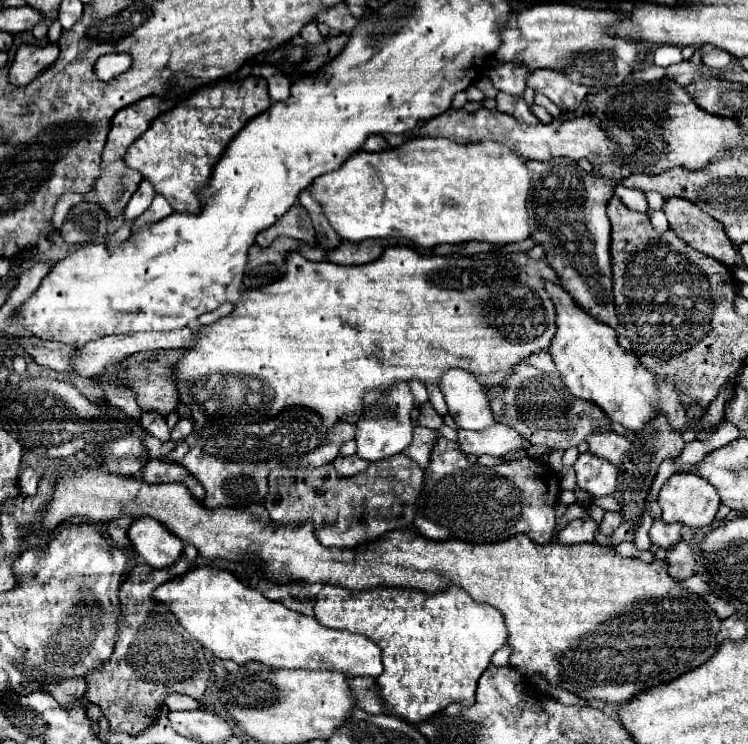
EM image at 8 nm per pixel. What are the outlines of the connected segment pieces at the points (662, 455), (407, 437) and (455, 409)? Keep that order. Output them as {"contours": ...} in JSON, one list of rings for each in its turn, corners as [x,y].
{"contours":[[[[660,412],[658,416],[652,418],[652,422],[648,422],[642,428],[640,436],[634,436],[632,440],[632,448],[628,450],[628,454],[624,456],[622,464],[620,464],[620,492],[622,492],[622,518],[624,522],[630,524],[638,524],[644,510],[646,510],[646,502],[648,502],[648,494],[650,494],[650,486],[658,474],[660,464],[666,458],[676,458],[684,448],[684,438],[680,432],[676,432],[668,420],[664,418],[664,414]]],[[[398,382],[384,390],[368,390],[362,398],[362,418],[356,422],[356,454],[370,462],[400,454],[412,442],[412,410],[414,396],[406,382]]],[[[452,368],[442,376],[438,386],[444,394],[448,414],[460,428],[482,430],[494,424],[484,386],[480,386],[472,374]]]]}

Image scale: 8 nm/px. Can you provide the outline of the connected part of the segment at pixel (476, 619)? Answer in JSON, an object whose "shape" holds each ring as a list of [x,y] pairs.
{"shape":[[[324,584],[317,597],[319,596],[325,598],[316,600],[314,612],[316,620],[322,626],[368,636],[376,646],[380,646],[384,672],[380,678],[376,678],[378,696],[386,708],[386,714],[402,718],[410,724],[420,724],[440,714],[452,702],[472,706],[476,702],[478,678],[488,668],[492,654],[508,640],[502,614],[490,604],[474,602],[458,586],[450,586],[446,592],[426,594],[408,588],[374,588],[364,592],[351,592],[339,586]]]}

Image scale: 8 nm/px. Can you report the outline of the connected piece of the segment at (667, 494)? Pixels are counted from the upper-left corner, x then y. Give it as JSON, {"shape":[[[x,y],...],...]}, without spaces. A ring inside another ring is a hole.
{"shape":[[[672,474],[660,490],[664,522],[680,522],[702,528],[714,522],[720,508],[720,496],[710,482],[696,474]]]}

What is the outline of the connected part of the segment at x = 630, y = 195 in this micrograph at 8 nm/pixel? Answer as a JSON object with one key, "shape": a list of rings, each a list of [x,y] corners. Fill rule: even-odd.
{"shape":[[[618,184],[618,186],[616,186],[616,196],[618,196],[626,206],[630,206],[630,210],[638,210],[638,212],[644,214],[650,210],[650,208],[648,208],[648,202],[640,190],[628,190],[626,186]]]}

